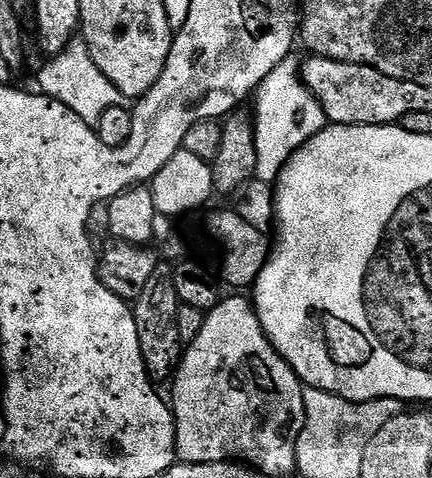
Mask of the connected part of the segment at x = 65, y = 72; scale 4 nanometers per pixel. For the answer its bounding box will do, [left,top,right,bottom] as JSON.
[37,38,124,126]

